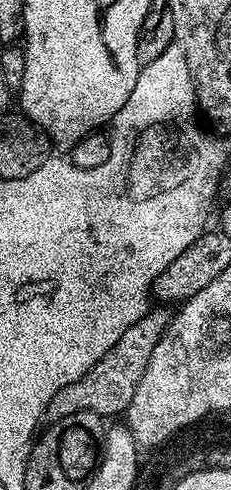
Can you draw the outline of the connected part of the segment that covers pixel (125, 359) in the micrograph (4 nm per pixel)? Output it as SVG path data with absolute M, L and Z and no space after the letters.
M160 304L157 307L157 310L155 307L142 320L138 320L138 324L122 332L122 340L118 340L118 344L114 344L114 348L110 348L110 352L106 352L106 356L102 356L102 360L98 360L98 364L94 364L90 372L86 372L86 376L74 380L74 384L62 388L62 392L58 392L54 400L50 400L50 404L44 409L44 418L49 423L87 410L101 416L120 416L127 411L130 400L134 400L138 380L142 380L142 372L146 372L146 364L150 364L150 352L154 352L154 344L158 344L164 329L172 321L173 311L167 305Z

